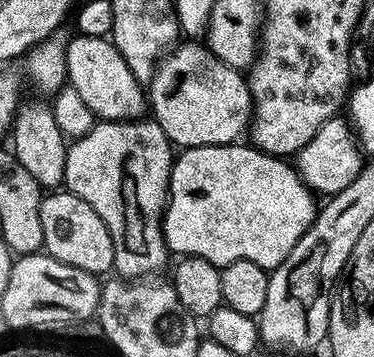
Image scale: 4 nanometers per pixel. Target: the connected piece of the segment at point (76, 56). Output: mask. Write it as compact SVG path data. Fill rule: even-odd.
M73 35L68 40L66 66L68 67L67 83L78 94L86 106L100 120L139 120L146 112L146 94L142 85L130 74L130 66L118 54L111 39L105 37L88 37Z

